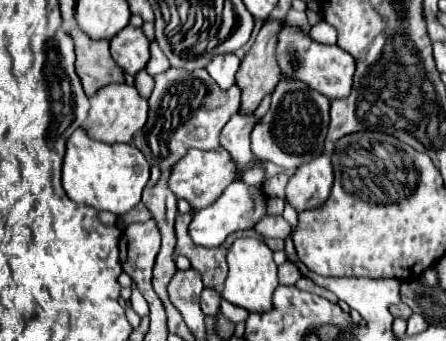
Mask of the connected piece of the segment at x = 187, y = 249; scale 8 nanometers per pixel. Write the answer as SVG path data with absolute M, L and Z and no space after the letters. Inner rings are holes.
M188 211L188 213L176 217L176 237L178 237L176 253L186 255L190 259L192 267L196 271L200 271L204 287L212 287L212 289L220 291L224 285L224 279L226 279L226 271L228 271L226 251L237 238L237 233L229 235L227 240L216 249L206 249L206 247L194 245L194 241L190 241L190 233L188 233L192 215L194 215L194 211Z

